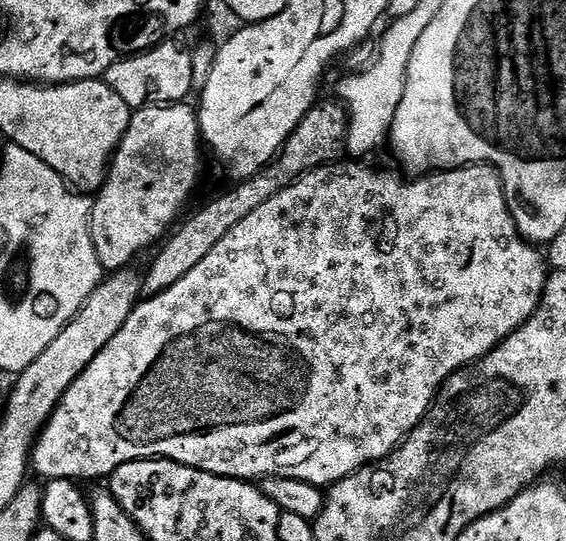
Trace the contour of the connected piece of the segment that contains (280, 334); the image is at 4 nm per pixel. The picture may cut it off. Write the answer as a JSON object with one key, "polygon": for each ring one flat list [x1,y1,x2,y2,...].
{"polygon":[[342,160,337,164,310,170,304,177,295,180,288,188,276,192,276,196,272,196,272,200,265,201,264,204,260,204,260,208,256,208,256,212,244,216,244,220,240,220,240,224,236,224,236,228,232,228,232,232,228,232,228,236,224,236,224,240,220,240,220,244,216,244,216,248,212,248,212,252,208,252,208,256,204,256,204,260,200,260,200,264,196,264,196,268,192,268,192,272,188,272,188,276,184,276,184,280,176,280,176,284,172,284,172,288,160,292,154,298,139,301,133,312,128,316,124,328,120,328,120,332,116,332,116,336,112,336,112,340,108,340,108,344,100,352,100,356,96,356,96,360,92,360,92,364,88,364,86,371,74,381,72,388,68,388,68,392,64,392,60,404,54,409,54,415,48,419,46,427,38,436,38,441,34,443,33,473,38,473,42,480,51,478,68,478,71,480,98,478,94,480,106,480,109,479,116,468,120,468,120,464,135,462,138,458,167,458,173,462,179,462,185,466,191,466,197,470,225,478,243,480,291,478,292,480,302,480,319,488,329,488,334,483,347,478,349,474,354,474,357,470,363,470,366,466,373,466,375,462,387,458,397,446,402,445,403,440,424,420,424,416,430,411,434,399,438,397,439,390,457,370,462,370,465,366,480,361,488,352,495,350,508,336,512,336,512,332,516,332,516,328,520,328,530,319,532,312,536,312,546,287,548,262,543,251,541,254,538,251,541,249,537,245,527,242,516,228,514,218,510,215,510,209,506,203,506,194,502,191,502,182,498,179,498,173,493,166,475,164,473,166,460,166,452,170,439,170,427,173,425,176,415,177,418,178,415,182,406,182,402,186,401,180,394,174,373,174,368,167,361,166,358,163,361,161,346,161]]}

